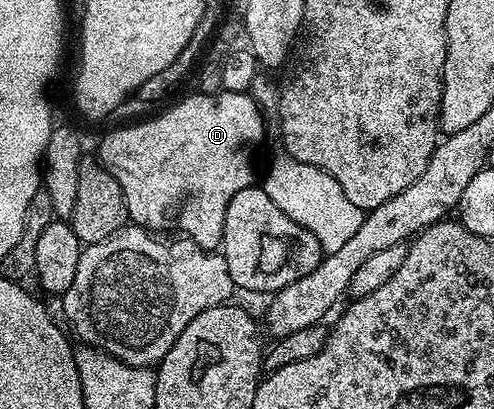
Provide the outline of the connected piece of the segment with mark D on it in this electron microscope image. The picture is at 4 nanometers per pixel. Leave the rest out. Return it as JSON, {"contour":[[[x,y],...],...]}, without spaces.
{"contour":[[[242,91],[193,94],[177,107],[162,112],[157,119],[110,132],[100,143],[98,160],[121,186],[127,218],[135,226],[143,227],[149,233],[176,231],[172,233],[193,239],[202,249],[216,251],[226,225],[226,209],[230,201],[234,201],[234,193],[253,186],[252,147],[258,146],[264,139],[264,115],[251,99],[251,94]]]}

